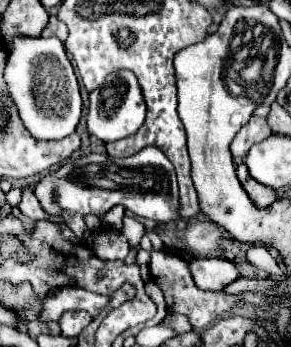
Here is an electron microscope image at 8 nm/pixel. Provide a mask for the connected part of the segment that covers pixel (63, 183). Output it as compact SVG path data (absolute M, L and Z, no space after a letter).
M145 147L127 159L113 159L105 153L67 159L61 167L43 175L43 179L35 185L35 197L47 213L63 217L75 233L85 233L87 229L83 215L103 215L115 205L123 205L131 213L155 223L181 219L175 169L157 147Z

